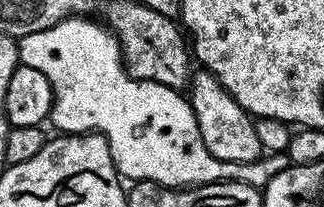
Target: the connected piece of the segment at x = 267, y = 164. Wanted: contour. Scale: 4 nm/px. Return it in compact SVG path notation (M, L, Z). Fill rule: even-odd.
M71 17L17 40L19 64L40 69L52 85L54 104L49 122L55 123L59 132L101 133L110 146L119 176L175 189L227 179L262 189L276 172L286 168L288 160L282 153L267 154L257 163L229 163L212 157L204 149L189 98L156 81L133 79L122 62L117 37L94 21L90 17Z

